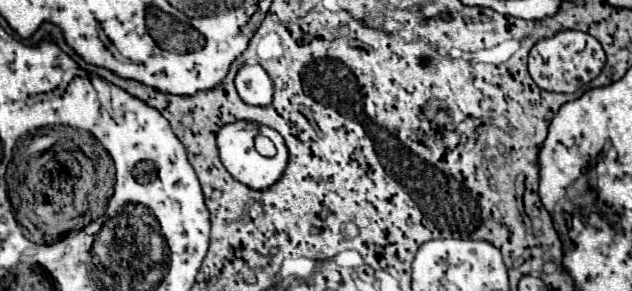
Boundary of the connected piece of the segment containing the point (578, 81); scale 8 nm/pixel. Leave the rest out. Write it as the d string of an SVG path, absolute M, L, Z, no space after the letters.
M566 30L558 32L554 38L540 40L528 56L528 72L532 80L548 92L576 92L582 86L586 86L590 80L594 80L602 66L606 64L606 54L596 38L592 38L586 32Z

